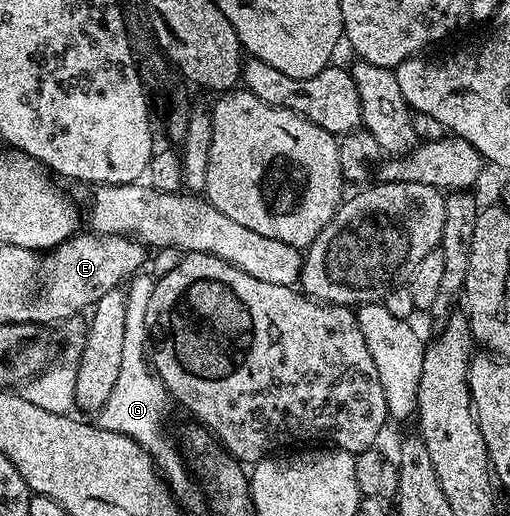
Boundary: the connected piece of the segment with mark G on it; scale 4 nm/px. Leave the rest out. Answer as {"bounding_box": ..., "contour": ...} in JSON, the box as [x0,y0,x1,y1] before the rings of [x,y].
{"bounding_box":[107,335,193,499],"contour":[[[127,335],[123,339],[123,367],[119,367],[119,380],[111,390],[111,399],[107,406],[107,414],[109,413],[107,428],[119,435],[127,435],[135,439],[135,443],[143,446],[160,469],[166,485],[178,498],[185,499],[193,489],[193,481],[189,478],[189,469],[184,461],[186,458],[178,442],[176,445],[165,434],[167,394],[164,383],[151,364],[150,345],[150,338],[145,335]]]}

